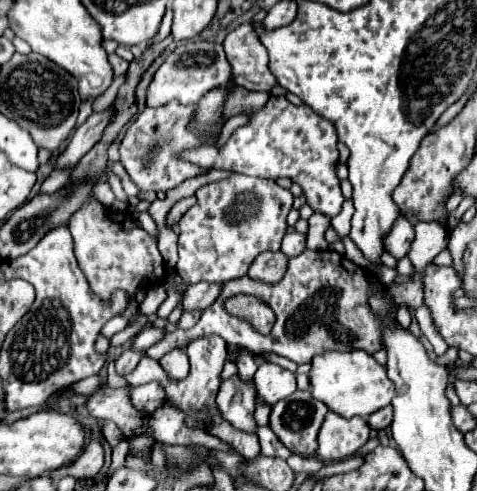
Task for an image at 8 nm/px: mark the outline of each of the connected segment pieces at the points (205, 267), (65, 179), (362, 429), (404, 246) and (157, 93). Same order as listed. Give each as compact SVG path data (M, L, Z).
M230 175L228 179L208 183L196 191L196 205L192 205L180 219L180 241L178 241L178 255L180 261L176 263L176 273L186 285L196 285L200 281L206 283L226 283L230 279L244 277L248 265L264 251L278 251L284 231L286 231L286 215L292 209L292 193L288 189L278 187L274 181L258 179L258 177L244 177L244 175Z
M72 168L65 169L62 171L54 171L50 176L43 182L40 193L53 193L70 182L70 175L72 174Z
M328 411L318 435L318 457L326 461L342 461L352 457L370 437L370 427L364 417L344 419Z
M400 215L394 223L394 227L390 229L390 235L386 237L386 251L394 259L402 259L408 255L412 241L414 241L414 227L410 225L410 221L406 217Z
M188 41L178 45L154 73L148 85L146 107L162 107L170 101L180 101L182 105L198 103L198 99L210 87L220 87L222 83L228 81L230 81L230 65L226 61L222 45L214 45L210 41Z

